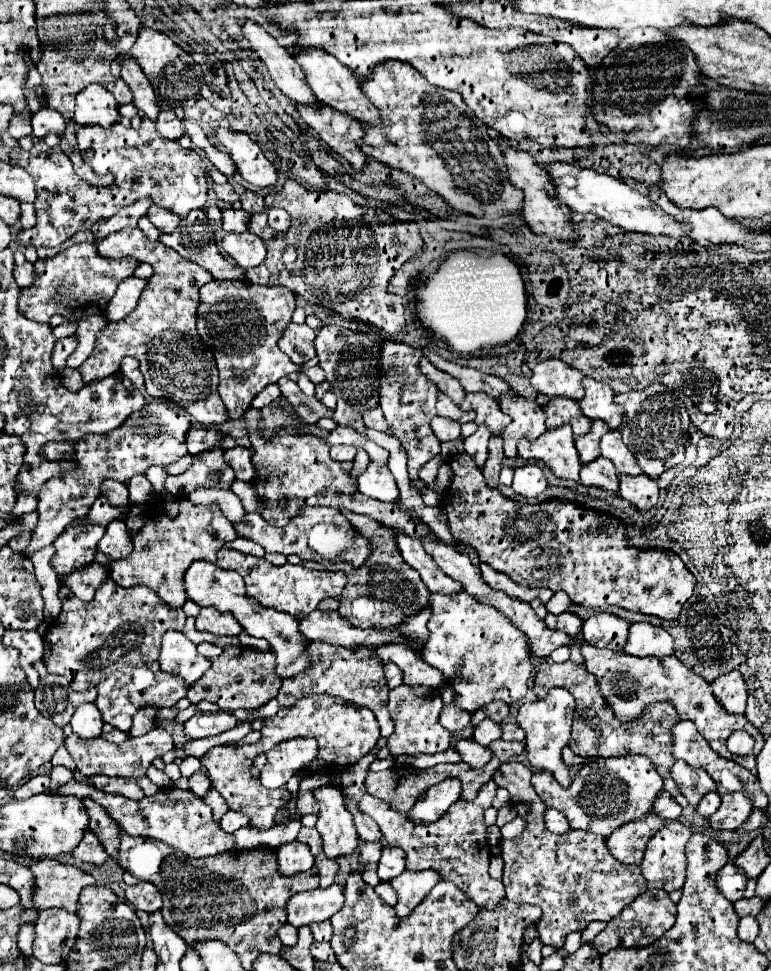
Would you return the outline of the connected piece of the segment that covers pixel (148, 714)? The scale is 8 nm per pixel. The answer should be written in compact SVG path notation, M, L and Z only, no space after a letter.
M141 708L137 712L137 716L133 718L133 728L131 728L129 736L143 736L143 734L147 734L155 726L155 714L157 714L155 708Z

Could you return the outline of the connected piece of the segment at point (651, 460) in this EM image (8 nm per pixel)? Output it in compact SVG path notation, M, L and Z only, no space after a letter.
M651 384L647 390L617 394L615 400L625 408L621 426L623 442L633 450L639 466L649 478L659 478L665 470L683 462L689 430L689 414L683 400L661 384Z

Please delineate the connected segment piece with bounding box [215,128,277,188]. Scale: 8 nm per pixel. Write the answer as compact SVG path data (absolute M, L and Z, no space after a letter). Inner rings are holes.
M221 128L217 130L215 140L223 146L225 152L229 152L243 180L257 188L277 186L277 168L265 158L261 148L247 134Z

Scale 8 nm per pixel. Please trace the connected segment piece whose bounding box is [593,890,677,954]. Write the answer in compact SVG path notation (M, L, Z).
M647 890L641 896L635 898L633 904L623 908L623 912L607 922L607 928L599 932L593 940L593 948L597 948L599 954L609 952L611 948L643 948L659 940L677 918L677 906L671 902L669 894L663 890Z

